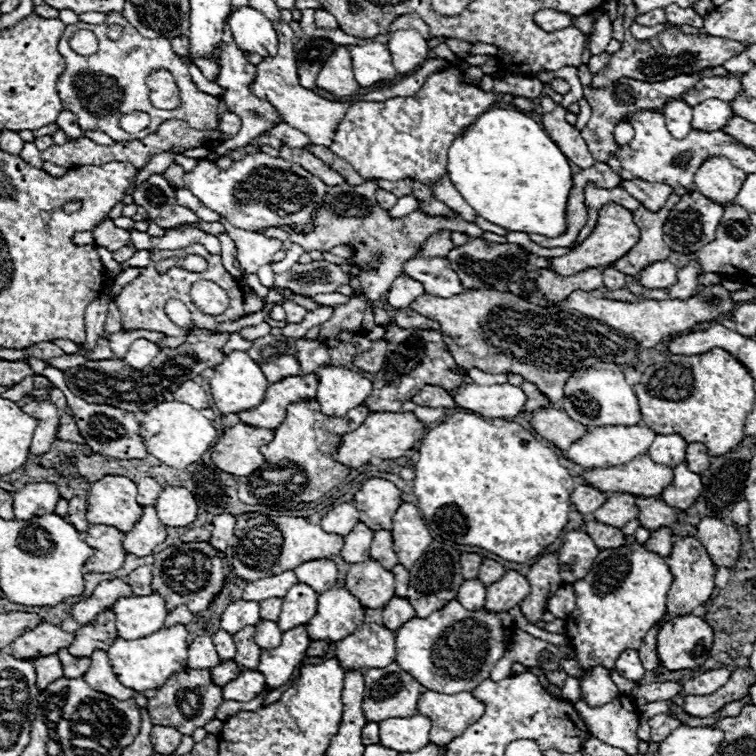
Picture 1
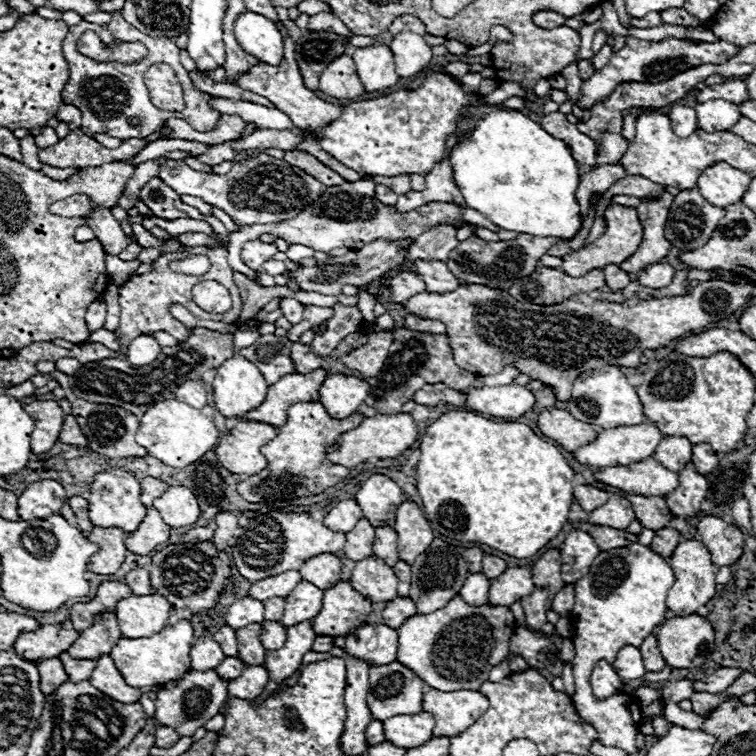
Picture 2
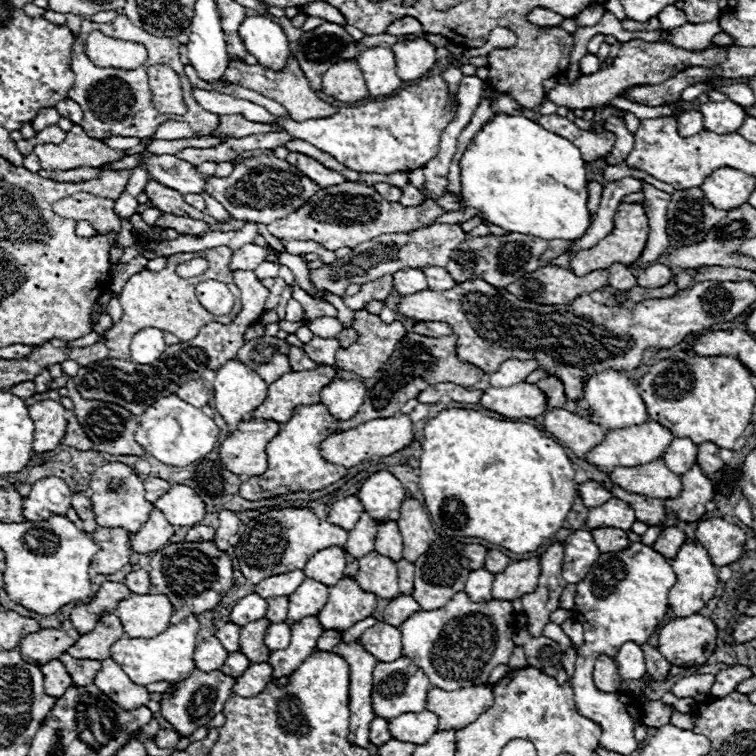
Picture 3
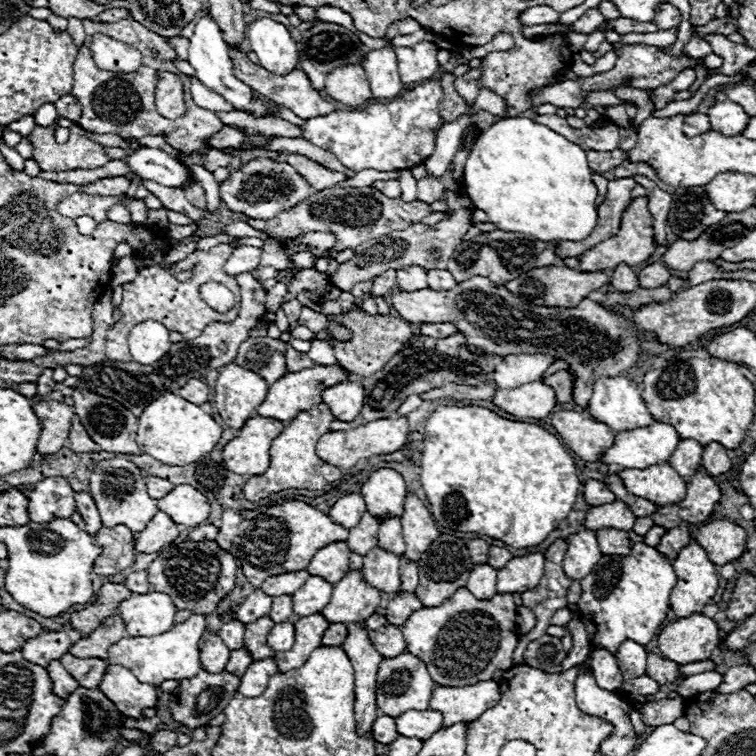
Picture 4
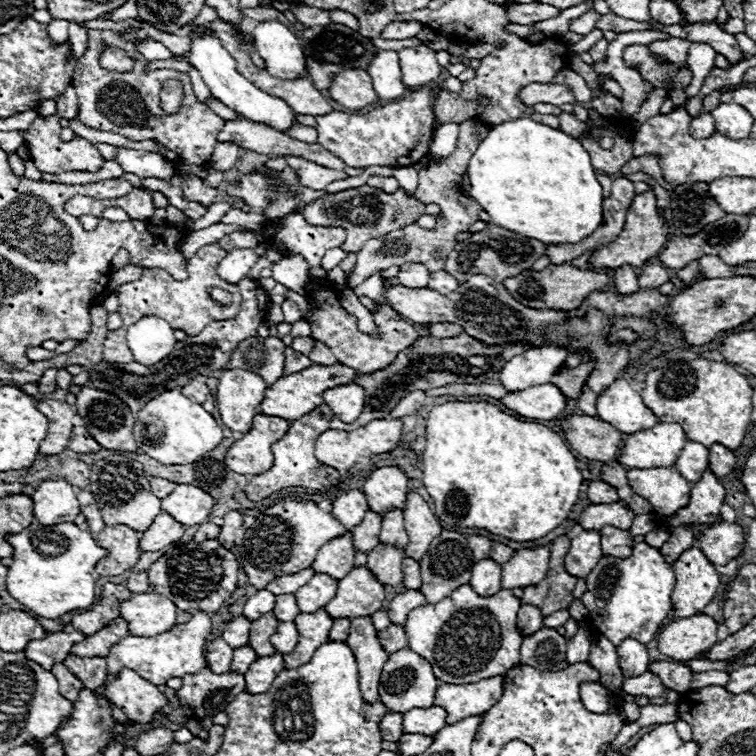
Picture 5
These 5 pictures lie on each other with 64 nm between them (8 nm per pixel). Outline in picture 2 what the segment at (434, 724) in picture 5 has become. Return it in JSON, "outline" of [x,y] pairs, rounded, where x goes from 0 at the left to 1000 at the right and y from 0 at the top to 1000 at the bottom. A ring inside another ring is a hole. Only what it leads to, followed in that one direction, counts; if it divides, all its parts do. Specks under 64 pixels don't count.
{"outline":[[[566,942],[550,947],[521,947],[505,955],[511,981],[519,981],[526,989],[553,989],[571,976],[574,950]]]}

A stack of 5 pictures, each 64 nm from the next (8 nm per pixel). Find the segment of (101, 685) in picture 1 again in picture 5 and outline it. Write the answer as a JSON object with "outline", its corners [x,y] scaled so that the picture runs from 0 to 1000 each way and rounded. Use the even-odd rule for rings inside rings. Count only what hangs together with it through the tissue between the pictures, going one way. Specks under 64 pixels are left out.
{"outline":[[[161,884],[153,897],[143,897],[138,905],[138,918],[183,958],[198,955],[201,947],[220,931],[217,918],[204,905],[190,902],[190,897],[172,884]]]}

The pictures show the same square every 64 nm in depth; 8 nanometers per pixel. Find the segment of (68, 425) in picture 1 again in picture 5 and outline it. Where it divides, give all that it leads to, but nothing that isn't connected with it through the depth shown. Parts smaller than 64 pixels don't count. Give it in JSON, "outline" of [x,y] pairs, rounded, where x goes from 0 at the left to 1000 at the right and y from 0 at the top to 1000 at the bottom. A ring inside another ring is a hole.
{"outline":[[[98,563],[90,593],[98,595],[98,598],[111,598],[111,601],[116,601],[116,598],[130,598],[135,590],[114,571],[111,563]]]}

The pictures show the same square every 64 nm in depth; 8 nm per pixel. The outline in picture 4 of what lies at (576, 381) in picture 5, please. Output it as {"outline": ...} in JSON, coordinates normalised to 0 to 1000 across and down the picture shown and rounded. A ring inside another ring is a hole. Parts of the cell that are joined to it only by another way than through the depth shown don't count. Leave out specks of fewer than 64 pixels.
{"outline":[[[738,489],[730,497],[725,497],[720,508],[725,508],[733,516],[738,534],[749,534],[757,529],[757,495],[754,492]]]}

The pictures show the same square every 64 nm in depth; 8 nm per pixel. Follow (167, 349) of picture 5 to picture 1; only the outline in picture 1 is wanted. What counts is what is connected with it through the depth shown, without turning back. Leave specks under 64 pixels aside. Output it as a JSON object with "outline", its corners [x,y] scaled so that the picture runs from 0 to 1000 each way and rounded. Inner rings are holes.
{"outline":[[[185,447],[185,450],[175,452],[175,458],[169,460],[169,466],[161,476],[177,489],[188,489],[190,484],[196,484],[206,474],[209,466],[212,466],[212,460],[204,452],[196,452],[196,450]]]}

